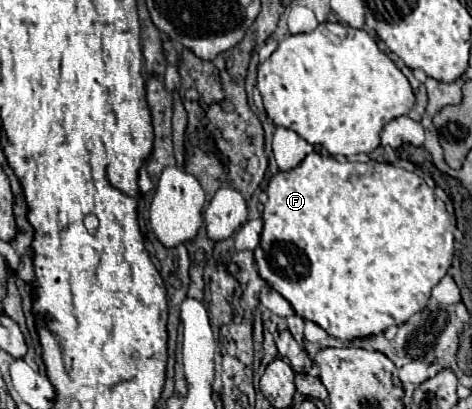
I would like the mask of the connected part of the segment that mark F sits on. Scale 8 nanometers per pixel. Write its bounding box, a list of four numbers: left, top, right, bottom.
[253,151,456,341]

